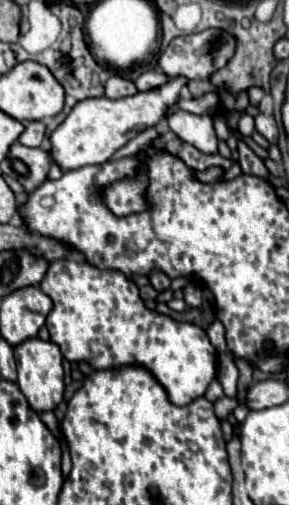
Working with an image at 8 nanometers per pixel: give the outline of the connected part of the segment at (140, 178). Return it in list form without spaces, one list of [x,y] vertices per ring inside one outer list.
[[[147,146],[135,154],[139,166],[131,178],[121,178],[119,182],[111,182],[103,188],[103,204],[115,214],[115,216],[129,216],[137,214],[149,208],[147,202],[147,158],[153,158],[155,154],[163,152],[157,146]]]

